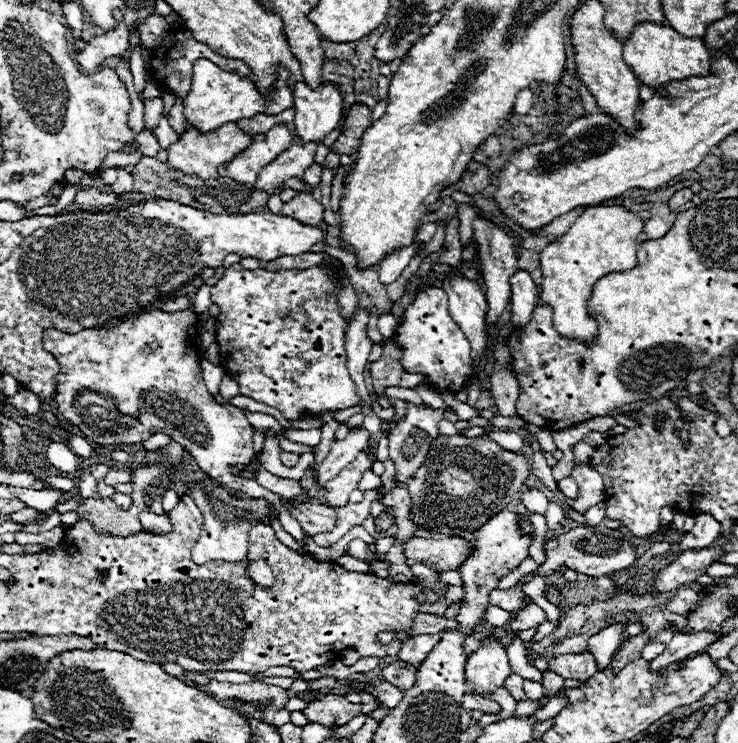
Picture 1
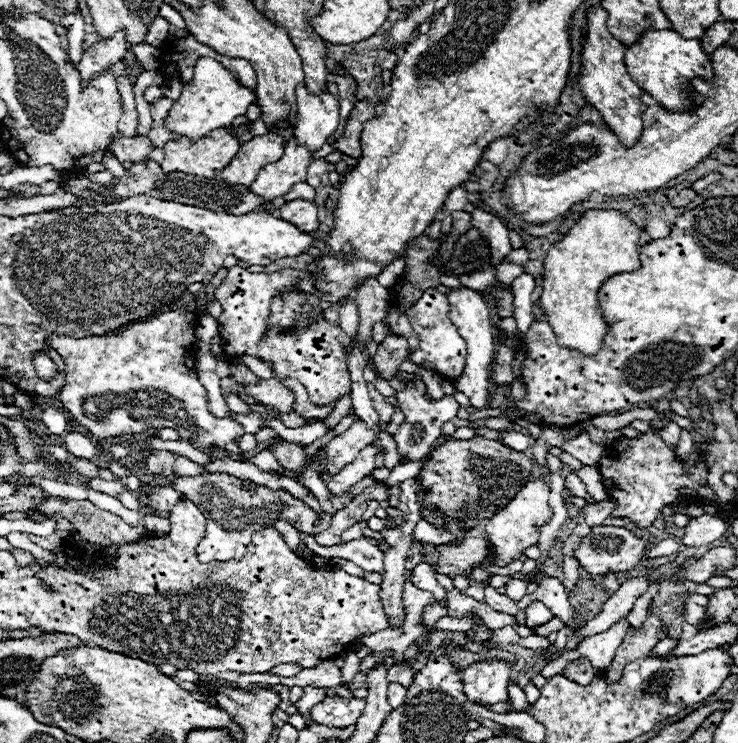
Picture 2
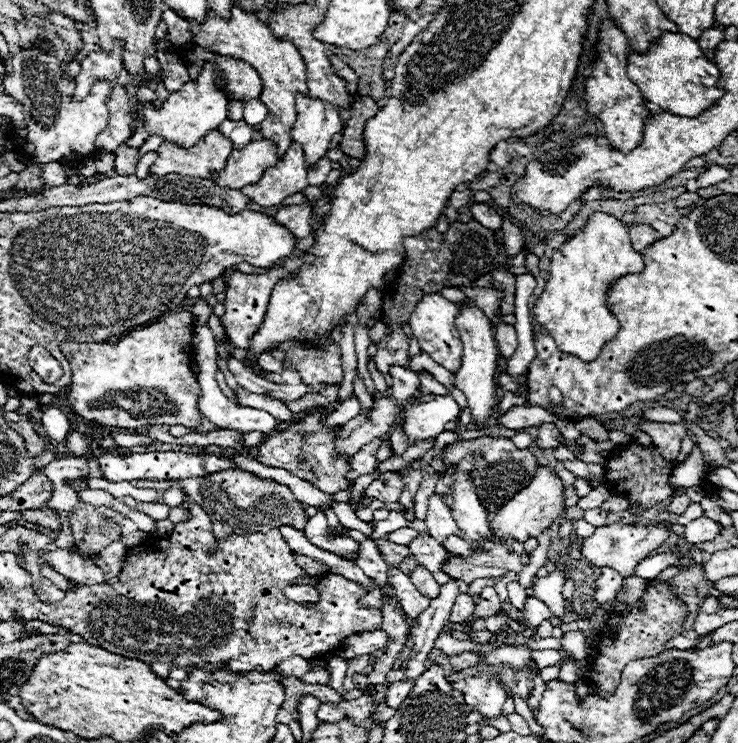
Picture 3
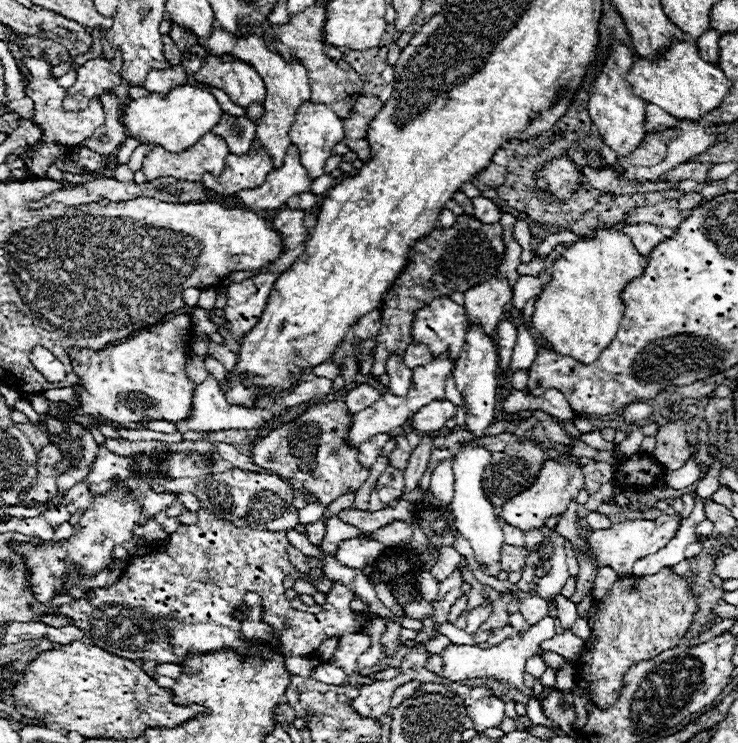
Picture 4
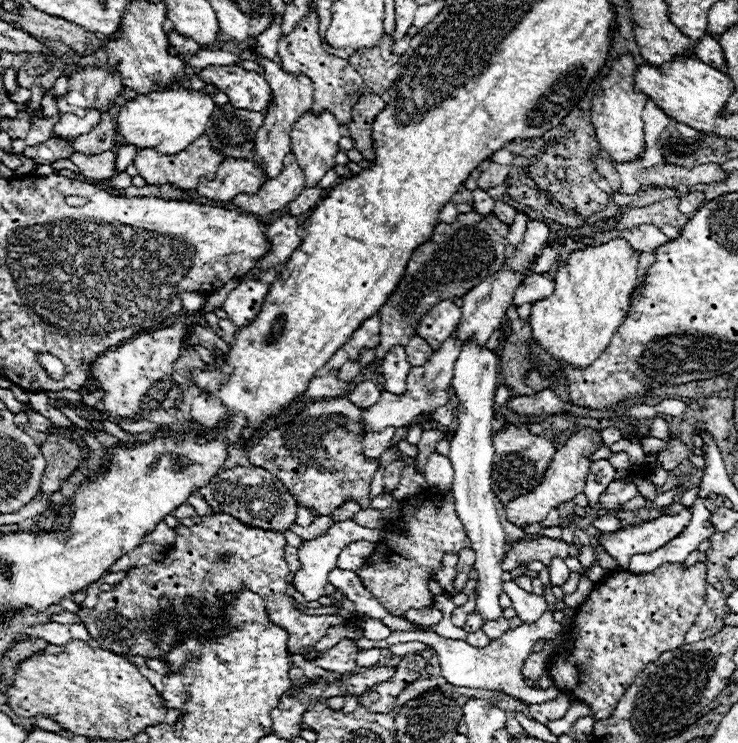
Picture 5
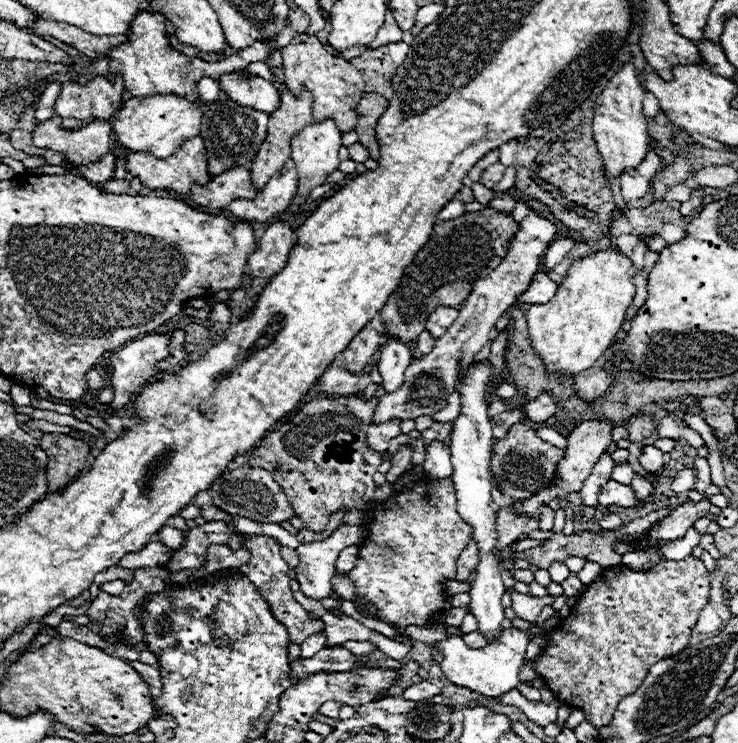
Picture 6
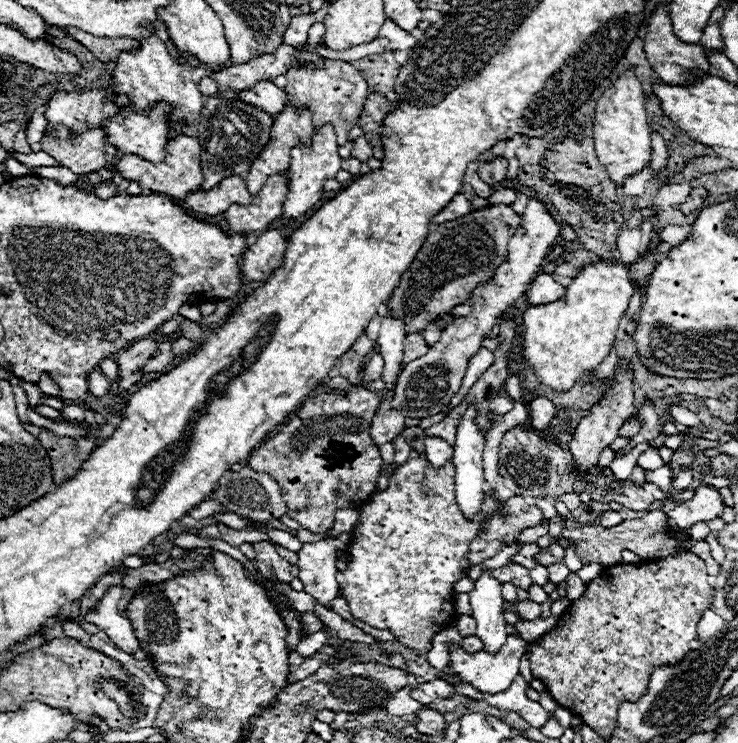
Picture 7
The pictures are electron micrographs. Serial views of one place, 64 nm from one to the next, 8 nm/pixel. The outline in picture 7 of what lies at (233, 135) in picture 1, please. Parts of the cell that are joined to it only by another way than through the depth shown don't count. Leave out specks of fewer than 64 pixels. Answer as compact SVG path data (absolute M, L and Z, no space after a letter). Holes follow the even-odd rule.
M182 136L178 140L172 140L166 144L166 156L162 162L152 164L146 162L142 158L134 158L134 156L122 156L116 162L116 170L122 174L122 178L130 180L130 182L138 182L144 194L166 194L170 198L178 198L184 200L188 194L192 194L194 190L198 190L196 186L202 184L202 172L200 172L200 144L196 138L190 136Z

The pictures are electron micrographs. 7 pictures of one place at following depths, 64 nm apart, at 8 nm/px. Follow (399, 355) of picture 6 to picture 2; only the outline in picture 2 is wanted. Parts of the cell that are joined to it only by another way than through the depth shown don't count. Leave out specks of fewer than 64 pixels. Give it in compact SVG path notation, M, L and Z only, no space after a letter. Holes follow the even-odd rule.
M396 372L396 380L404 386L402 390L396 390L396 404L400 406L400 410L404 412L406 420L404 424L400 426L398 434L394 436L396 440L396 448L398 448L398 454L408 454L412 460L422 460L426 456L426 452L430 450L430 444L436 442L436 438L442 434L440 428L444 422L456 418L456 412L458 412L458 402L452 398L452 396L444 396L440 400L436 400L436 404L430 404L424 400L424 392L426 392L426 384L422 380L414 380L414 374L408 374L408 372Z

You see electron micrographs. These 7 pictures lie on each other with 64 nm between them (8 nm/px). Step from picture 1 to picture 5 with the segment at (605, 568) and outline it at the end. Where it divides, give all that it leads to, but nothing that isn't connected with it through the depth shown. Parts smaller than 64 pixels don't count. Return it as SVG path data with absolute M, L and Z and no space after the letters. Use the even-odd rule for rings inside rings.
M682 508L674 516L660 516L650 522L630 524L626 528L616 530L614 534L600 536L604 550L618 558L618 568L628 570L628 560L632 554L646 554L662 548L672 538L676 538L692 520L692 508Z

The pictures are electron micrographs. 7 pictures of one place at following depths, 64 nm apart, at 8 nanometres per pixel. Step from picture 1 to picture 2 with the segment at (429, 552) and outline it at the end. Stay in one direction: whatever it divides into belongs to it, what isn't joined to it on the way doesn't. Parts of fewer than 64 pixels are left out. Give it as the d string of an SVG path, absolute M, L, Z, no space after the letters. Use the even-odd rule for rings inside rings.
M466 538L458 546L436 546L440 550L438 572L440 574L458 574L470 578L472 568L486 562L492 554L484 538ZM412 542L412 548L408 550L408 556L406 556L406 570L412 570L416 564L422 562L422 554L418 550L420 542Z

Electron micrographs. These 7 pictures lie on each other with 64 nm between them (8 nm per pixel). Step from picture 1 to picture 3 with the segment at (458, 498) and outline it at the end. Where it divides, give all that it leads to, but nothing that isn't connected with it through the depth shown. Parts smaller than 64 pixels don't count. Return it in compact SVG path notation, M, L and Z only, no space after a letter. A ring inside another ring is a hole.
M482 436L482 438L474 438L474 440L464 440L458 444L452 444L448 448L444 448L442 452L442 462L444 464L452 464L456 466L466 452L482 452L484 458L480 458L476 462L476 470L474 470L474 484L478 490L478 496L482 498L482 504L488 508L490 514L498 512L514 494L518 494L520 490L524 490L538 468L538 458L534 452L530 452L528 448L520 450L512 444L510 438L490 438L490 436Z

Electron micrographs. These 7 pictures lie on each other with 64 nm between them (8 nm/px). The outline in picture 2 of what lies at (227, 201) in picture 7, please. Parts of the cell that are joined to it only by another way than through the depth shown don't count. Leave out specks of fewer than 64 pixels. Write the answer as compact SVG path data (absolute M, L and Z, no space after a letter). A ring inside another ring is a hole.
M280 134L254 136L250 142L240 146L238 154L230 160L228 166L218 170L218 176L230 184L250 186L266 164L280 160L282 152L284 144Z

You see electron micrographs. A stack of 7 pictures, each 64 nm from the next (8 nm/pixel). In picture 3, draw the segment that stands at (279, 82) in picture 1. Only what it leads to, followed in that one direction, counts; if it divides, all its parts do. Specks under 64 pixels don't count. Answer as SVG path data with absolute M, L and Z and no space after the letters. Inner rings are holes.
M206 64L202 74L198 76L198 80L184 84L178 92L172 92L168 96L166 102L160 104L160 108L154 108L152 102L140 100L136 104L136 116L142 114L144 116L144 128L146 132L158 134L164 138L164 142L172 142L178 144L182 148L190 148L194 146L202 136L206 136L210 130L216 130L224 120L226 120L226 102L228 96L222 88L218 88L214 84L216 78L216 70L212 64Z

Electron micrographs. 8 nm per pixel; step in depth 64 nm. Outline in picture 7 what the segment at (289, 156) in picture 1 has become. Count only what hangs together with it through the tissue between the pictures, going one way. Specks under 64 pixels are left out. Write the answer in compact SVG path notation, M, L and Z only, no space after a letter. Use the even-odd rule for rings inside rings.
M288 174L270 176L250 206L230 206L230 210L224 212L228 232L248 236L254 230L266 230L272 220L282 214L282 202L286 194Z

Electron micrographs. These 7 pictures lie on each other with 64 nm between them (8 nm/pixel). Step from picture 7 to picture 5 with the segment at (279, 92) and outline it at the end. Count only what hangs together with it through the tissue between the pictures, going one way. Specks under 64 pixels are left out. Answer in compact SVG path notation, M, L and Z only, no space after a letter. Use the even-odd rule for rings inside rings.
M208 66L198 76L204 82L212 82L238 108L264 112L272 102L272 88L266 78L240 66Z

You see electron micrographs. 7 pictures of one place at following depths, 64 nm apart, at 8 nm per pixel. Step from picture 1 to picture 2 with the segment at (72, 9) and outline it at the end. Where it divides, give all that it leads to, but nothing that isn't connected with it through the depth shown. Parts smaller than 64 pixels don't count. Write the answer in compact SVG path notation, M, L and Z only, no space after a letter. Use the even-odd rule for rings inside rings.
M64 11L62 24L68 28L69 61L77 68L83 54L81 50L85 26L83 16L80 11L72 13Z

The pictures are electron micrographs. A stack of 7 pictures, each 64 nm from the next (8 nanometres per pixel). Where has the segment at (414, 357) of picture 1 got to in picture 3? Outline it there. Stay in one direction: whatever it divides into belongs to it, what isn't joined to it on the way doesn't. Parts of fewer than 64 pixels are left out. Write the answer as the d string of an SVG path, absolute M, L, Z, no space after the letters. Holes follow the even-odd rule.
M430 294L414 308L414 312L410 314L410 322L408 322L420 348L424 352L428 352L434 362L438 362L440 366L444 366L450 372L456 372L460 366L460 360L462 360L462 340L460 340L460 332L456 328L458 312L460 312L458 304L442 298L440 294Z

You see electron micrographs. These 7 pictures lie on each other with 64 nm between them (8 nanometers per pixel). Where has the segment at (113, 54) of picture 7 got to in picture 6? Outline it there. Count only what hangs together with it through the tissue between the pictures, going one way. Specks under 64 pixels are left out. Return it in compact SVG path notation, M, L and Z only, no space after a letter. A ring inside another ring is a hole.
M40 16L32 24L32 32L38 36L54 36L54 38L78 48L80 52L84 52L90 58L106 58L110 54L112 46L120 46L120 44L128 42L126 36L94 36L76 26L44 20Z

